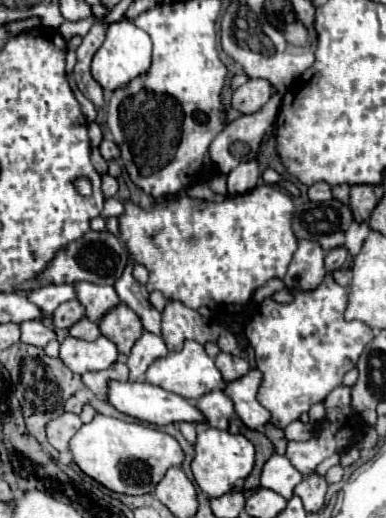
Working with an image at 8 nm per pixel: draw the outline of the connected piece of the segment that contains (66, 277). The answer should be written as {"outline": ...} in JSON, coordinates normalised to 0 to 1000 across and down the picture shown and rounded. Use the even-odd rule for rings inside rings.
{"outline":[[[223,446],[212,461],[197,461],[192,469],[176,469],[140,492],[140,508],[109,523],[109,539],[88,539],[93,550],[124,550],[124,546],[197,546],[197,542],[233,542],[254,550],[295,550],[295,542],[316,531],[321,515],[332,512],[337,496],[321,477],[321,469],[280,450],[280,446]]]}

